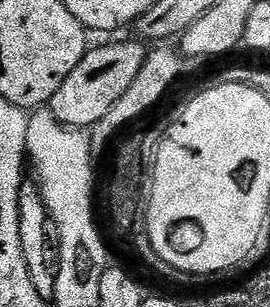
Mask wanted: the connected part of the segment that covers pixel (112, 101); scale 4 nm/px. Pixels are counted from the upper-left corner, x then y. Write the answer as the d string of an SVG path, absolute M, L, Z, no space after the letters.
M134 40L111 41L108 45L97 46L96 49L95 46L88 48L81 63L73 67L69 79L61 83L61 91L53 95L49 112L73 129L87 131L101 123L101 119L105 119L105 115L109 115L109 111L117 107L117 99L121 99L121 95L125 95L125 91L133 87L133 79L137 79L147 58L148 46L142 40Z

